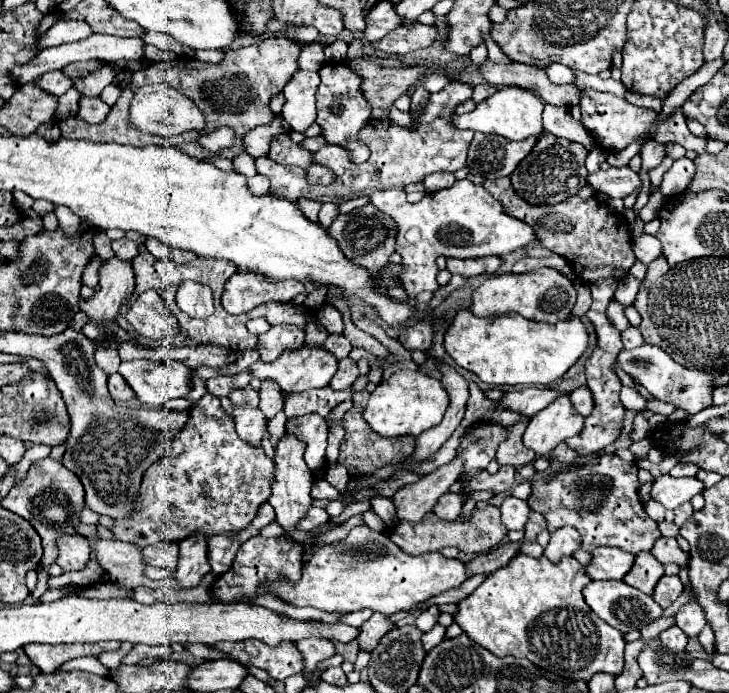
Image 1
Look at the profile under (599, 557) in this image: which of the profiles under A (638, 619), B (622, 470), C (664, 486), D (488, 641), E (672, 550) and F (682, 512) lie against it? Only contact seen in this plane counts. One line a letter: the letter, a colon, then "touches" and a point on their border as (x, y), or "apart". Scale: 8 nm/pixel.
A: touches (608, 579)
B: touches (615, 546)
C: apart
D: touches (588, 574)
E: apart
F: apart

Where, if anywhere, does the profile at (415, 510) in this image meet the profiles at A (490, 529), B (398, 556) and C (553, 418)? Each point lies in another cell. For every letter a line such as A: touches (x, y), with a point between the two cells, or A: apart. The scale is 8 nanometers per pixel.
A: touches (416, 522)
B: apart
C: apart

